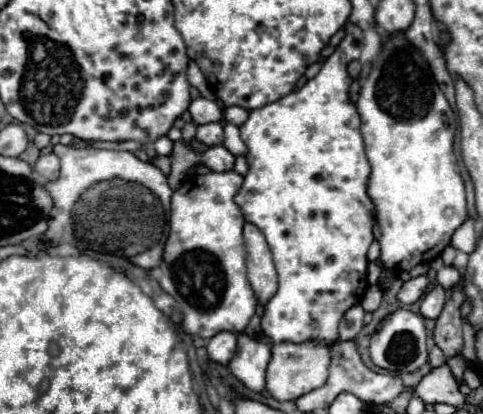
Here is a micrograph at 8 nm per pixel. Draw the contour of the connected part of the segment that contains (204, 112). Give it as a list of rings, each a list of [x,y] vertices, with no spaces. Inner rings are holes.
[[[197,96],[195,100],[191,100],[189,112],[191,112],[195,124],[221,122],[221,118],[223,118],[223,112],[221,112],[219,104],[215,100],[209,100],[209,98],[203,98],[203,96]]]

